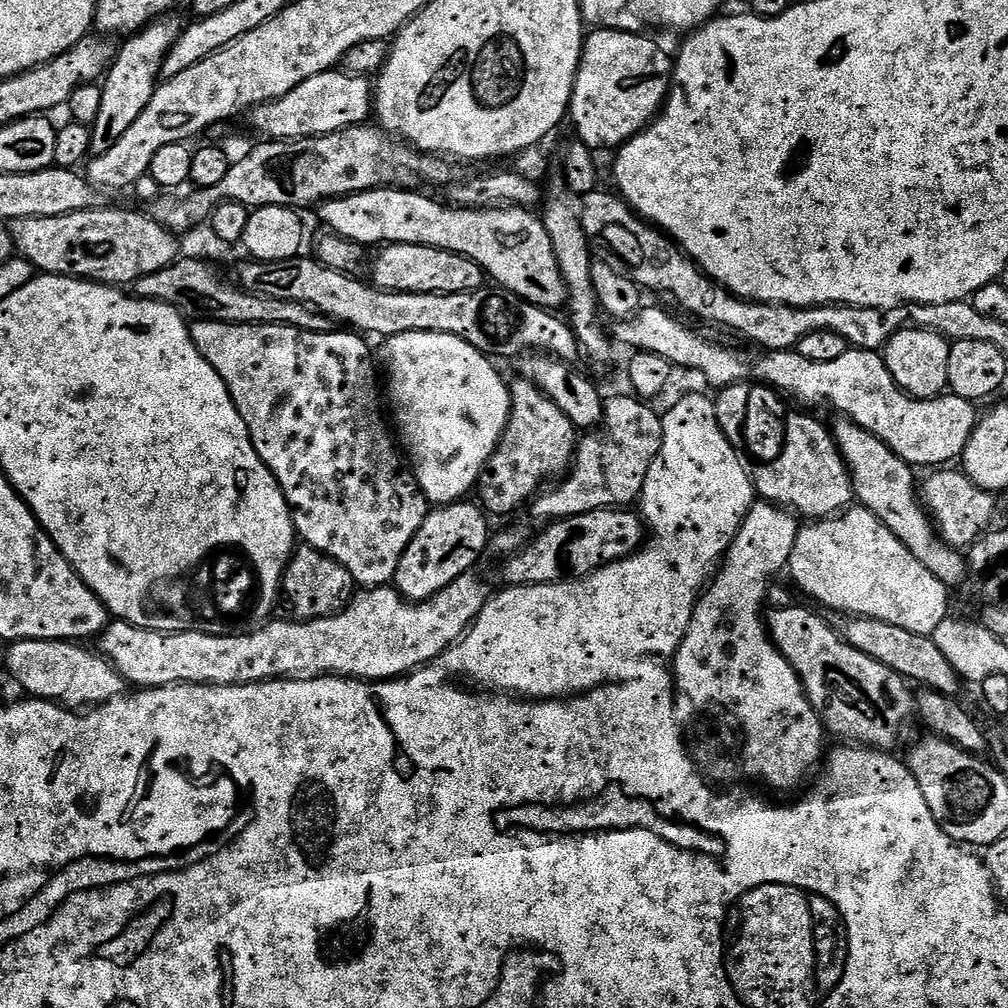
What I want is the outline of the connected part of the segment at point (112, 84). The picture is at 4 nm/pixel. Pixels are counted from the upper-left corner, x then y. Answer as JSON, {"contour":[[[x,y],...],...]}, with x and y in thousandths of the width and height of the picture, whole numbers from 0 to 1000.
{"contour":[[[164,14],[138,32],[128,35],[123,45],[118,45],[115,58],[101,79],[101,105],[91,127],[91,155],[105,153],[105,149],[109,149],[109,145],[113,145],[113,141],[117,141],[117,137],[121,137],[133,121],[137,121],[137,113],[145,109],[156,89],[165,54],[179,37],[180,31],[181,23],[175,14]]]}

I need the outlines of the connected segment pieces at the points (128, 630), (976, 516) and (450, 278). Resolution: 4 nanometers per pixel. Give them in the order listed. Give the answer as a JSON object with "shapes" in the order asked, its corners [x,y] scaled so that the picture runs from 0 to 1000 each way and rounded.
{"shapes":[[[[471,566],[464,567],[460,571],[455,571],[450,577],[446,577],[446,581],[442,581],[442,585],[431,589],[426,595],[414,595],[412,597],[404,595],[389,581],[361,583],[350,590],[349,594],[345,596],[344,603],[337,604],[330,611],[320,611],[314,615],[292,615],[289,613],[277,615],[277,613],[271,613],[260,620],[259,623],[254,624],[253,627],[236,627],[233,629],[219,629],[205,625],[199,625],[199,627],[167,627],[168,625],[156,625],[150,621],[139,623],[136,619],[126,619],[123,615],[112,614],[107,622],[98,628],[97,636],[99,635],[99,640],[97,640],[97,646],[100,651],[106,651],[108,657],[119,666],[128,680],[138,681],[140,684],[164,683],[170,679],[219,679],[220,681],[260,679],[264,675],[280,675],[283,673],[287,675],[311,675],[313,671],[344,671],[362,677],[401,673],[409,669],[405,667],[411,666],[416,659],[425,659],[428,655],[436,656],[449,639],[460,634],[461,627],[468,622],[468,618],[472,616],[474,609],[482,601],[486,590],[486,584],[472,570]]],[[[940,466],[926,467],[926,472],[918,480],[916,477],[915,499],[921,505],[929,527],[936,536],[949,546],[956,546],[967,540],[985,523],[984,511],[988,508],[989,493],[970,483],[955,467],[937,467]]],[[[382,242],[369,262],[368,281],[380,290],[407,292],[458,292],[481,285],[482,271],[466,256],[431,244]]]]}

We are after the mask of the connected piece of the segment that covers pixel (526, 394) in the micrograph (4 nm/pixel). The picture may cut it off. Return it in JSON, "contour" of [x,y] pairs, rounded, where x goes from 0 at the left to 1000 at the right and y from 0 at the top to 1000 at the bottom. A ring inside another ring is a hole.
{"contour":[[[523,375],[512,378],[509,376],[506,388],[508,410],[504,416],[504,425],[500,428],[500,434],[490,446],[486,458],[480,463],[474,481],[475,499],[481,509],[489,513],[510,507],[519,496],[527,497],[533,491],[537,483],[535,480],[539,476],[552,471],[555,473],[568,463],[567,451],[570,453],[573,448],[572,425],[535,382],[529,381]]]}

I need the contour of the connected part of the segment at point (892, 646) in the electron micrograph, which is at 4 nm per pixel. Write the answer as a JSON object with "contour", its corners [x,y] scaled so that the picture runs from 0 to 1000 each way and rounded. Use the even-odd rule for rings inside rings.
{"contour":[[[846,611],[838,616],[837,623],[835,622],[837,636],[855,645],[855,649],[867,653],[867,657],[875,657],[875,661],[896,671],[906,680],[926,683],[945,692],[953,689],[952,670],[946,665],[946,661],[942,661],[942,656],[936,651],[935,645],[927,641],[924,631],[903,629],[903,625],[895,625],[895,621],[883,621],[883,617],[875,617],[871,613]]]}

